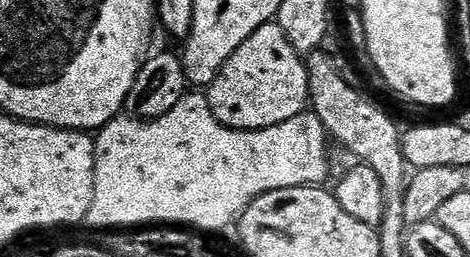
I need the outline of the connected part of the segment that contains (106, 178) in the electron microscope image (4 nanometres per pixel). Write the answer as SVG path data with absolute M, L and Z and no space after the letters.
M203 92L184 94L181 100L177 100L177 105L174 108L169 108L169 112L165 112L165 116L160 118L132 118L130 116L115 118L112 122L106 122L103 125L102 130L94 135L94 140L95 183L93 184L93 204L89 208L85 222L86 225L96 226L99 230L107 230L110 226L147 228L152 224L178 224L180 227L194 228L196 231L223 230L226 226L234 227L238 223L239 215L247 211L247 205L254 198L259 198L262 194L268 194L281 188L317 186L326 183L327 178L327 142L329 143L329 135L315 113L304 112L293 116L293 120L285 120L285 124L277 124L273 128L265 128L264 130L234 130L228 126L222 126L217 120L217 116L213 116L213 112L207 103L206 93Z

